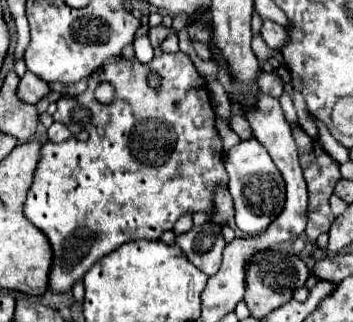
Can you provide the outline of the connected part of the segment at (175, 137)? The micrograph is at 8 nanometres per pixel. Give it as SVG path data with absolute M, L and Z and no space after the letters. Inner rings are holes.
M163 54L149 64L141 64L137 58L109 58L109 62L101 66L101 74L89 78L85 94L57 100L53 118L71 122L71 138L59 144L43 144L41 162L25 200L25 216L47 234L53 248L53 266L49 274L51 292L71 290L73 282L81 280L101 256L125 242L141 238L159 240L159 236L165 230L173 230L175 222L185 214L215 214L215 190L219 186L227 188L229 174L225 174L223 142L215 128L215 110L211 106L207 82L187 54ZM149 72L161 76L161 90L153 90L147 84ZM101 80L115 86L115 100L109 106L99 104L93 96Z

